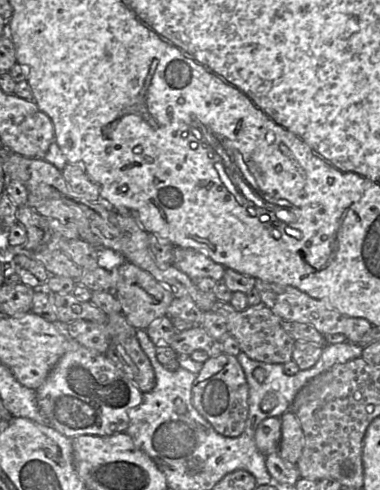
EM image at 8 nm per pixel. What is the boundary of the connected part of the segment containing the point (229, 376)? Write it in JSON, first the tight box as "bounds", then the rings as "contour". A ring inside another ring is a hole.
{"bounds":[192,352,248,437],"contour":[[[222,352],[203,363],[193,382],[192,404],[216,432],[225,437],[238,437],[243,433],[248,418],[248,394],[248,383],[237,357]]]}

